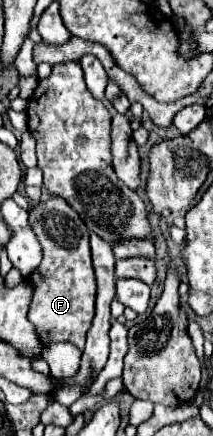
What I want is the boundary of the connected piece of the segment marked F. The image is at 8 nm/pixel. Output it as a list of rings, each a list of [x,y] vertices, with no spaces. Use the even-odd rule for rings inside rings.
[[[49,197],[43,203],[37,203],[35,207],[29,209],[29,225],[33,233],[37,235],[41,247],[43,247],[43,261],[41,265],[27,277],[29,285],[33,287],[33,299],[29,307],[29,321],[37,329],[37,337],[43,345],[53,345],[53,343],[73,343],[75,347],[83,349],[87,331],[93,323],[95,317],[95,293],[97,293],[97,281],[95,281],[95,271],[91,265],[91,249],[89,249],[89,231],[81,217],[69,209],[67,201],[63,197]]]

